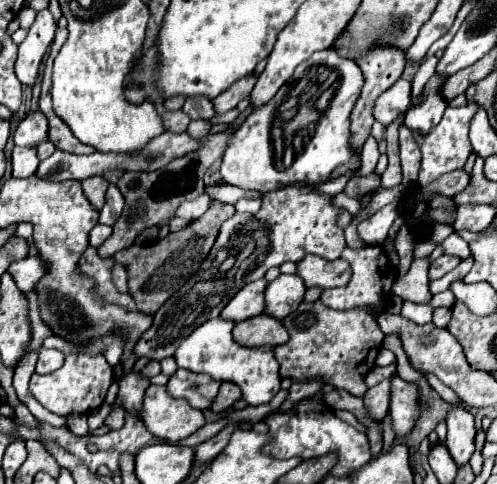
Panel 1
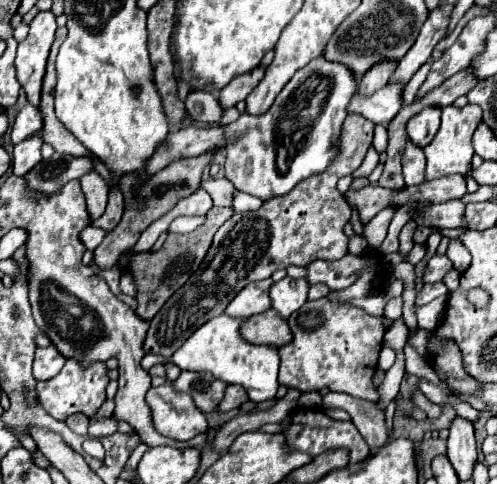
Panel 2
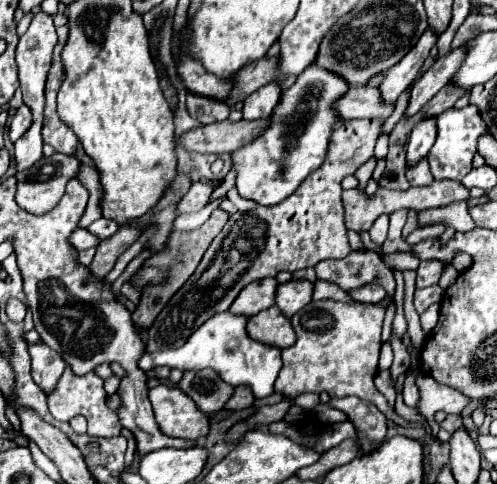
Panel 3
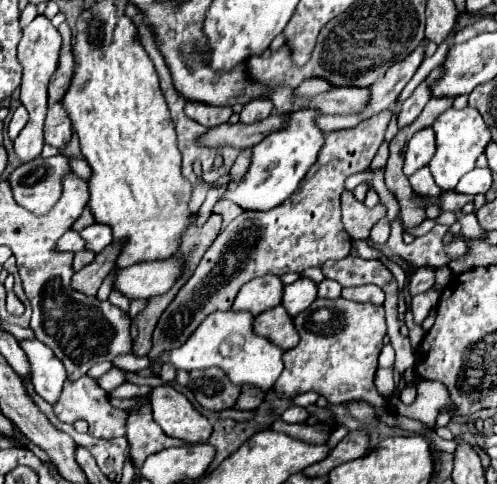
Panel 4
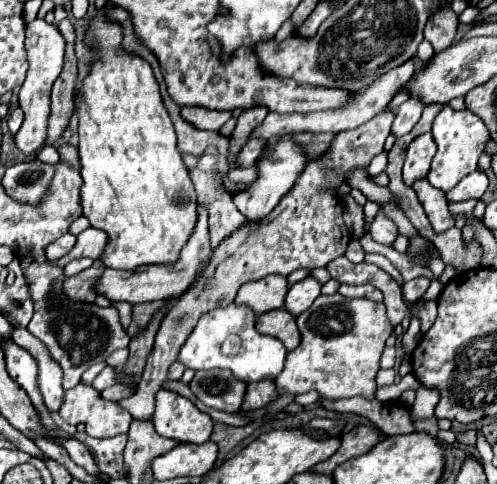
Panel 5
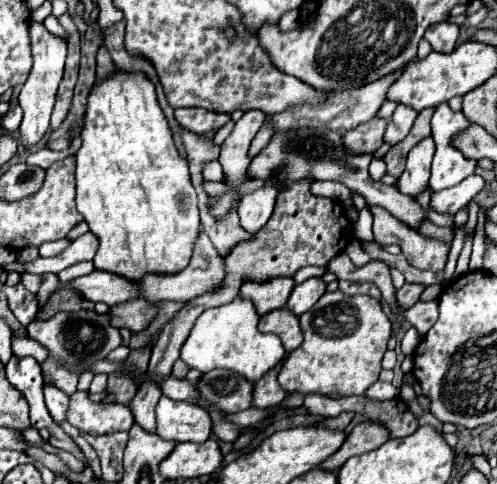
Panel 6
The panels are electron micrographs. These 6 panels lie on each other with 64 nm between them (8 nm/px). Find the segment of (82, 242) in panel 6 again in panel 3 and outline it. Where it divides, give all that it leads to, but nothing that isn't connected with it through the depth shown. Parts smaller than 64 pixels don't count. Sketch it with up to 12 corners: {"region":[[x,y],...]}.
{"region":[[106,218],[88,226],[100,240],[112,236],[118,230],[116,220]]}

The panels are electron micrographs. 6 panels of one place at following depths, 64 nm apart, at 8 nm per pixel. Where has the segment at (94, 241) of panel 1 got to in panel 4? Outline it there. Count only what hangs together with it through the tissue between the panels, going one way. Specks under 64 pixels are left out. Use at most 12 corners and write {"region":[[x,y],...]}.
{"region":[[70,230],[60,238],[58,248],[84,250],[80,232]]}

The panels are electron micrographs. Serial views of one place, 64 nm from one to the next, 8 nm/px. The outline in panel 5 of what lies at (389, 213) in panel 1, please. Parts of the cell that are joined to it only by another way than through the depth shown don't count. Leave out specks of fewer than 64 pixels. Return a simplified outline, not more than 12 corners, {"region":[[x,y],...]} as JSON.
{"region":[[380,210],[370,224],[370,236],[380,244],[392,244],[396,224]]}

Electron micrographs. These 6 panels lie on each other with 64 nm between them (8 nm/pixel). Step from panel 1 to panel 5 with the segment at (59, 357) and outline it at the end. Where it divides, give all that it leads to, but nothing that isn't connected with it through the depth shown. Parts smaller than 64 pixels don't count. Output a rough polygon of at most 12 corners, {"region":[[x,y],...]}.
{"region":[[14,324],[12,340],[38,364],[38,388],[48,410],[64,396],[62,368],[26,328]]}

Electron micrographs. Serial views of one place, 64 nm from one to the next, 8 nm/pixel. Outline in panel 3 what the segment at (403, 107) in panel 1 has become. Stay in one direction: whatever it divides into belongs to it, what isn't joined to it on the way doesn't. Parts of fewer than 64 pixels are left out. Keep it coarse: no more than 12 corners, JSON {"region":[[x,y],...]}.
{"region":[[352,86],[336,106],[342,120],[380,118],[394,104],[380,100],[378,88]]}

